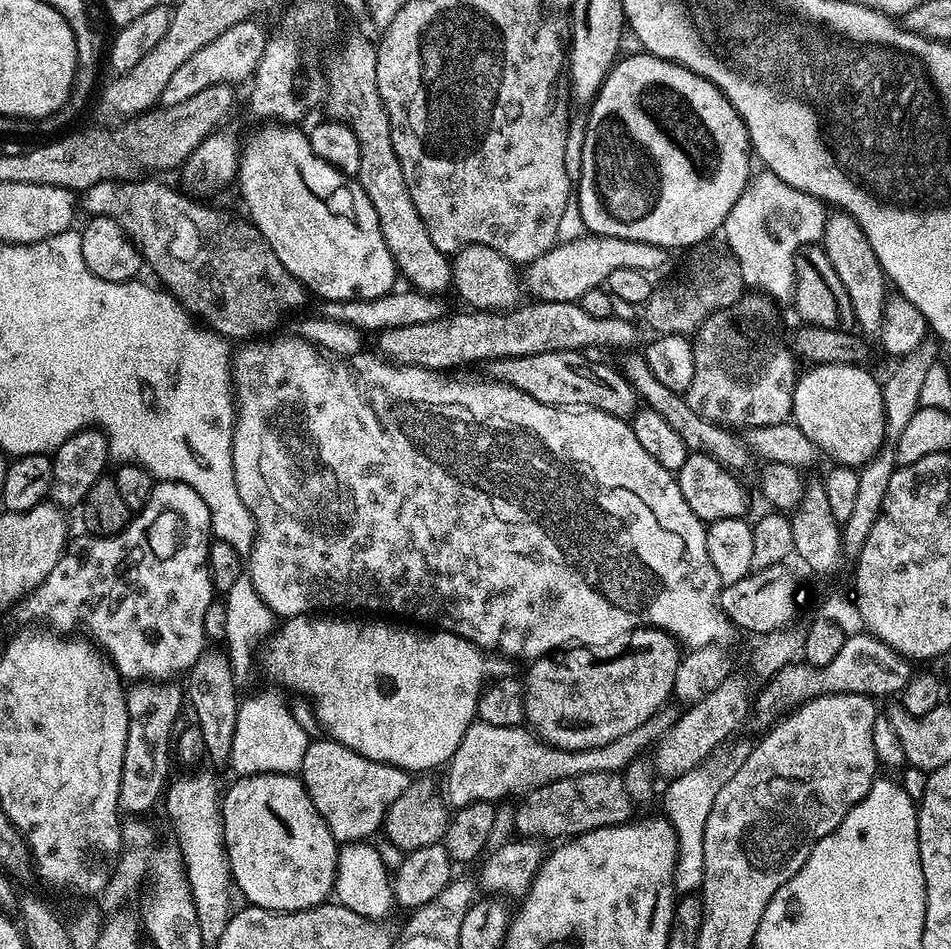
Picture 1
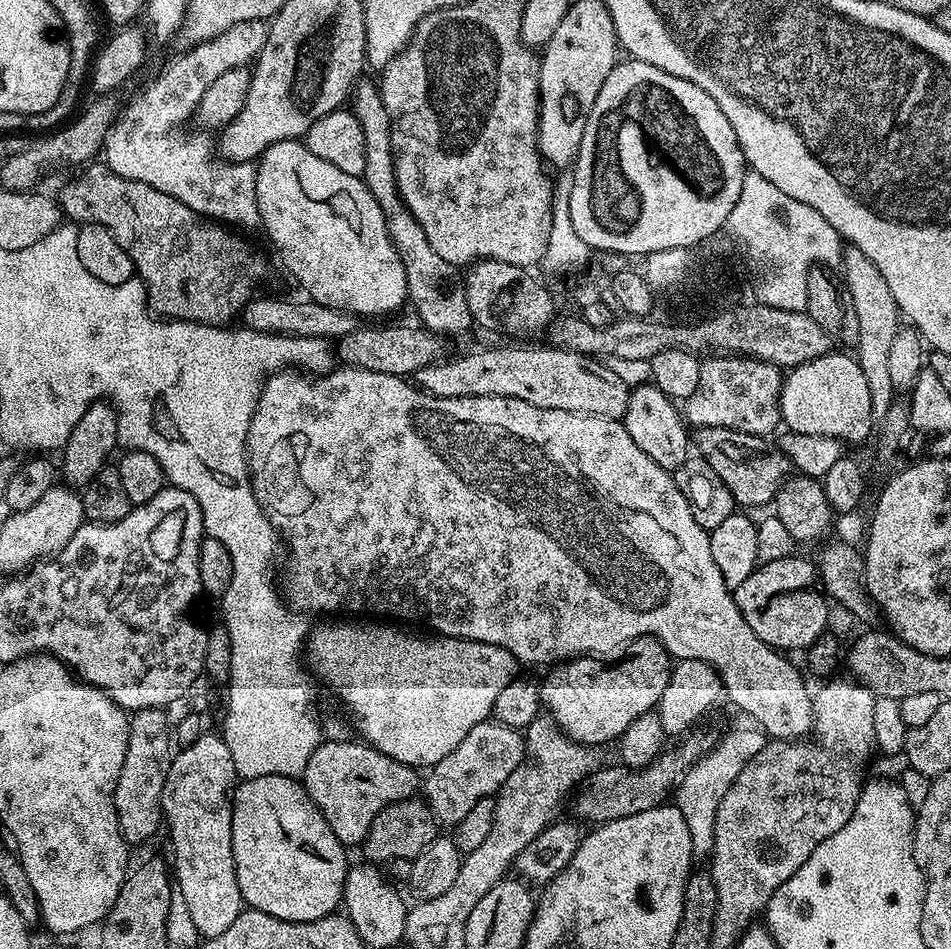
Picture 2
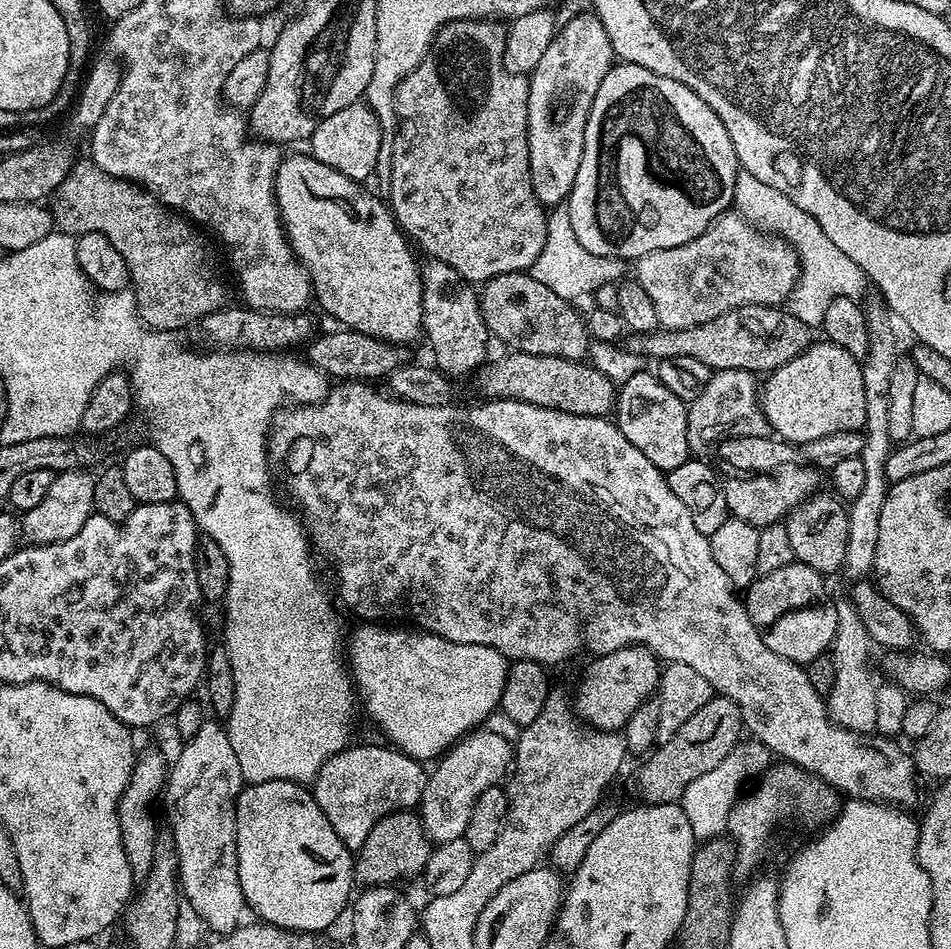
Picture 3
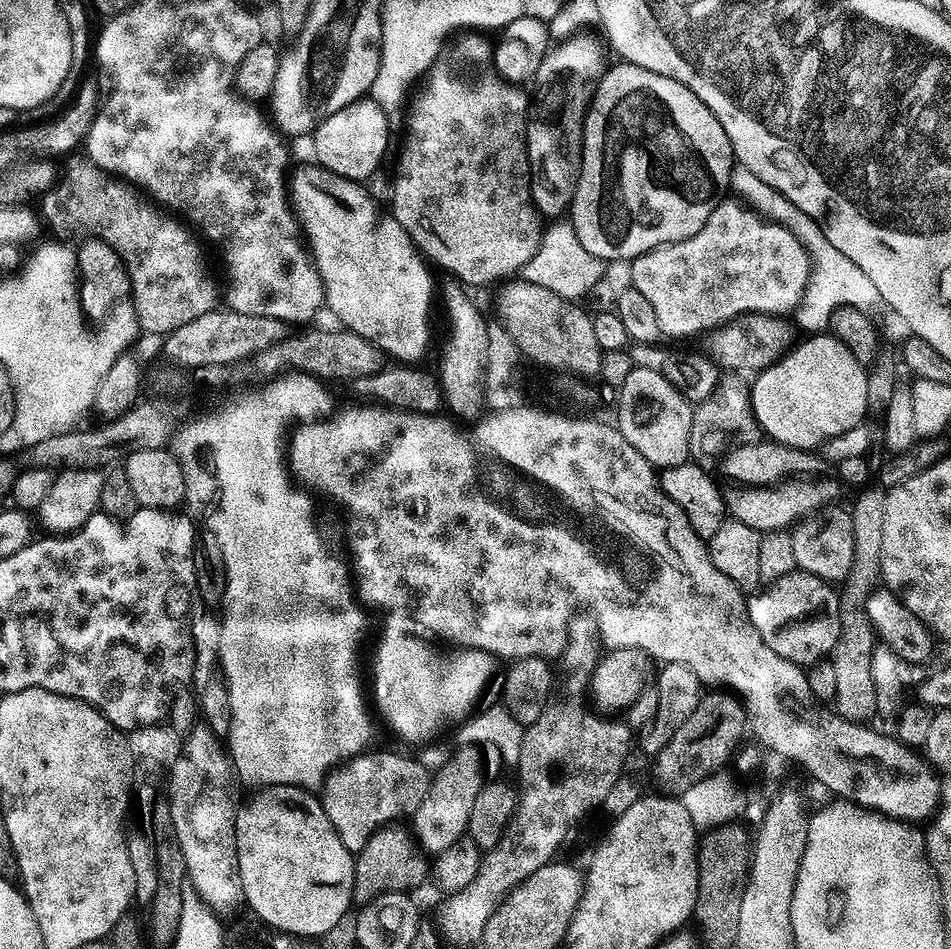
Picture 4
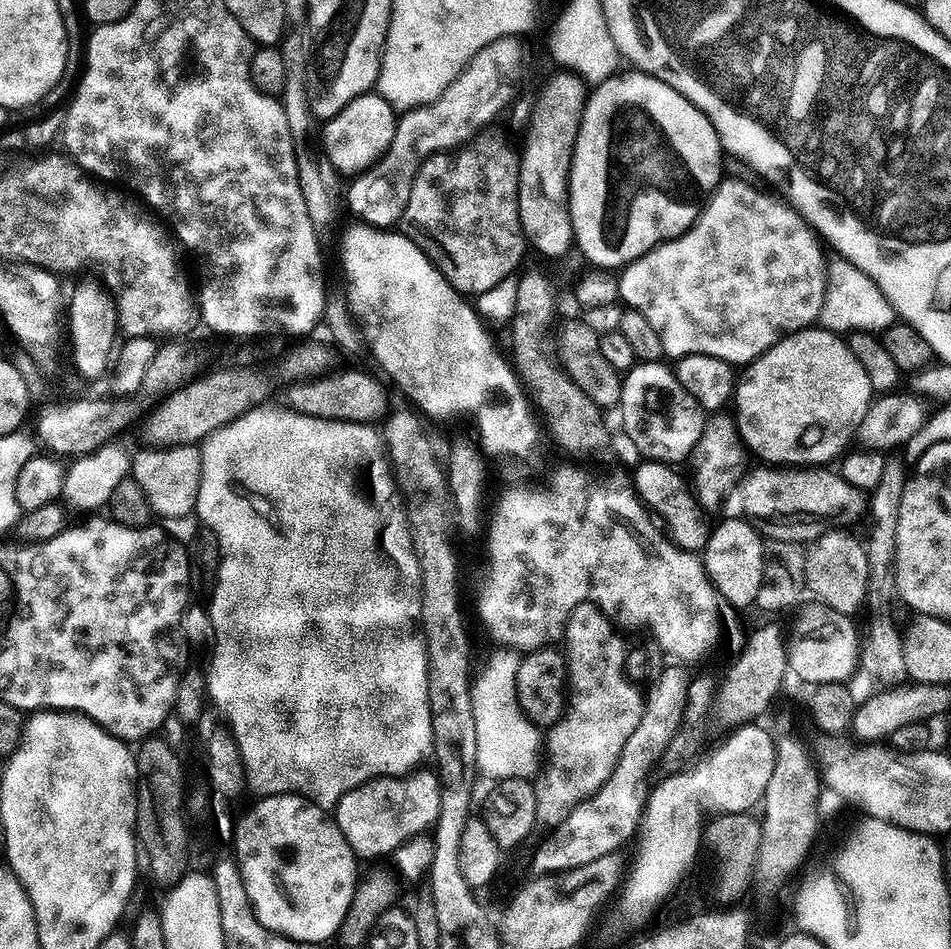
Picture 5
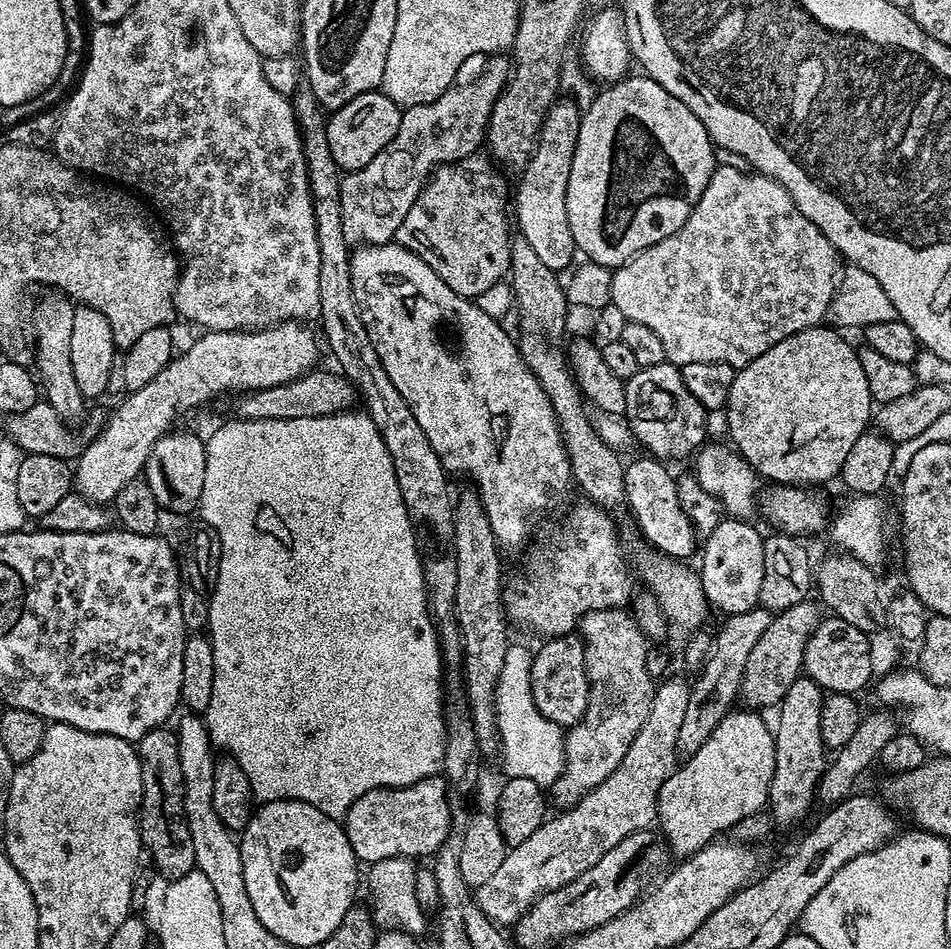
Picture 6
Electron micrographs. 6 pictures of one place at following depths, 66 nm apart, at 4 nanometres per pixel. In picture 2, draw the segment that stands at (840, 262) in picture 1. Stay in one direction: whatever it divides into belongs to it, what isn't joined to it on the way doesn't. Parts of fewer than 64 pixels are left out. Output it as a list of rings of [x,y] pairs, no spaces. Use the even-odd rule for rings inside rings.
[[[845,247],[842,252],[843,268],[842,283],[854,302],[854,311],[858,313],[858,342],[854,345],[854,355],[862,366],[862,374],[866,374],[872,419],[881,422],[898,394],[894,382],[890,382],[890,346],[894,346],[896,333],[902,327],[900,308],[894,302],[894,294],[890,294],[890,286],[886,286],[886,278],[878,274],[878,268],[870,262],[870,258],[866,258],[866,254],[862,254],[862,250]]]

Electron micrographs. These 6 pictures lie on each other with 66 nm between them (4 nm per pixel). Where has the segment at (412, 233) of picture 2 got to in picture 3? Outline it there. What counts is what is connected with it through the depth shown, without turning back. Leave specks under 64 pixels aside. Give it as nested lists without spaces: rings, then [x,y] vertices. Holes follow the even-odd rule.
[[[425,259],[420,264],[420,285],[422,286],[422,336],[428,339],[432,352],[436,355],[435,367],[445,377],[464,376],[475,373],[485,363],[490,333],[480,313],[478,292],[469,281],[446,266],[441,260]]]

